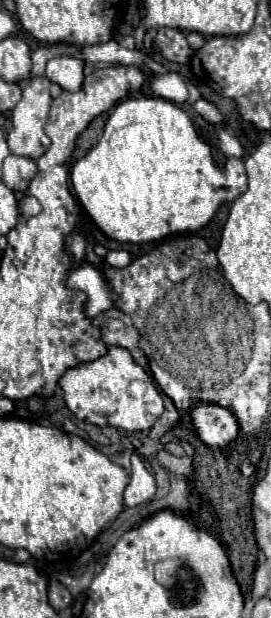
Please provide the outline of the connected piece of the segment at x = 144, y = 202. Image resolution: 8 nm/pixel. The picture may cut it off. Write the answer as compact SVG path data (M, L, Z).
M143 96L140 98L128 98L124 102L120 102L114 112L110 114L108 122L106 122L106 128L104 128L104 134L100 138L100 142L84 156L80 158L70 170L70 181L72 188L74 188L74 194L78 196L80 204L86 208L86 212L90 214L90 218L96 222L96 226L102 230L109 238L122 243L152 243L165 239L164 237L170 236L170 234L178 233L193 233L200 228L204 228L206 220L212 220L210 216L214 216L218 212L218 208L222 204L232 204L240 194L244 194L248 187L247 175L244 164L240 158L228 158L224 166L218 166L214 162L214 156L212 156L212 146L204 140L198 138L196 134L196 128L192 124L192 120L186 116L184 110L180 110L176 104L172 104L170 100L164 100L157 96Z

